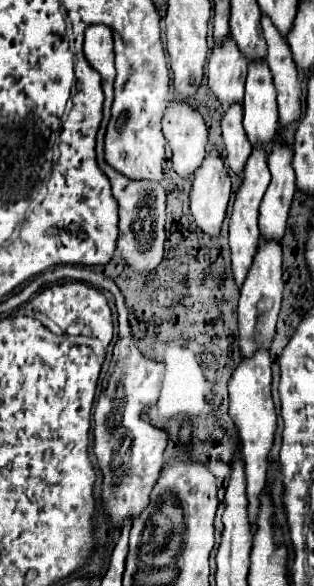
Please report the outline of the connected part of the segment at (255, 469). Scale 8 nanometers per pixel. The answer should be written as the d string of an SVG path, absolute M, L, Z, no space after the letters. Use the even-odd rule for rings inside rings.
M257 350L251 358L243 358L235 368L229 384L229 416L235 422L239 432L241 452L245 460L245 474L247 474L247 496L249 496L249 518L255 530L255 518L259 510L259 492L265 486L267 476L267 454L273 444L273 432L277 428L275 406L271 400L271 358L269 350Z

